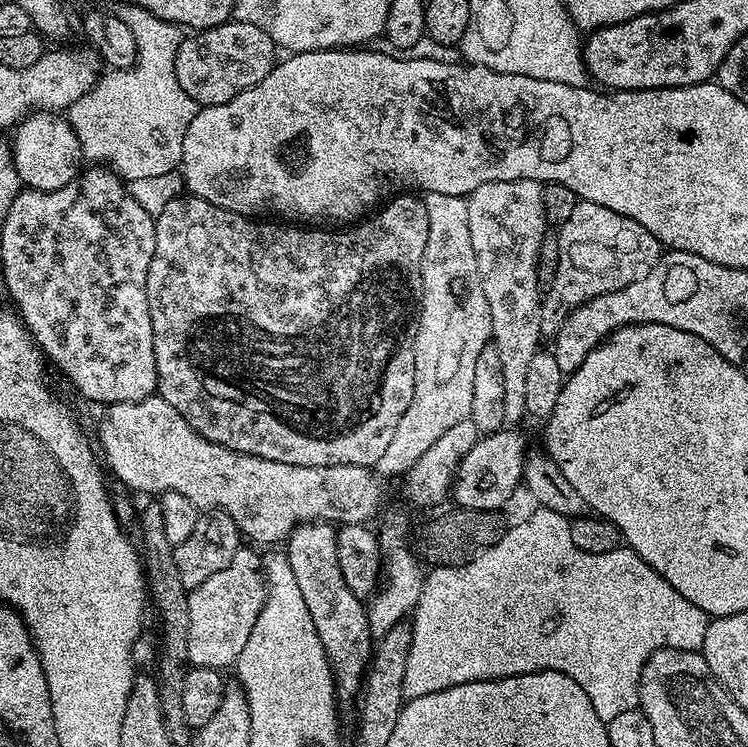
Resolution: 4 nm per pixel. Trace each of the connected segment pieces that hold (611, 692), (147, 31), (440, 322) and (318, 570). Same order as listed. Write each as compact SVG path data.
M537 507L521 524L513 523L508 531L494 542L486 550L482 550L472 560L458 566L446 566L445 568L433 567L424 577L424 585L420 591L420 597L416 607L410 616L412 625L412 641L410 650L406 654L406 674L402 677L402 694L405 701L414 698L422 698L422 694L434 694L438 690L446 690L450 686L458 686L466 682L478 682L479 680L500 680L503 676L517 676L518 674L530 674L531 672L545 672L554 670L574 678L582 690L586 690L586 698L598 710L598 718L610 721L618 718L626 710L637 710L640 702L640 675L642 666L659 648L677 648L678 650L690 650L691 652L703 649L709 617L694 602L688 602L662 578L633 548L621 546L610 550L606 554L586 554L586 550L578 550L574 546L574 538L570 538L569 517L562 514L554 514L554 510L546 510Z
M136 2L119 9L118 14L136 36L136 64L132 68L105 71L91 90L66 109L66 119L78 138L85 161L103 162L128 182L138 178L158 178L158 174L170 174L179 169L182 138L186 138L186 130L198 111L198 105L186 90L182 90L182 86L178 86L178 78L174 74L174 58L185 33L181 25L150 14Z
M425 192L422 199L426 206L426 214L430 218L430 238L426 238L426 254L422 254L422 266L420 267L420 321L414 338L414 398L410 398L410 406L406 406L406 414L402 414L402 422L398 422L398 430L394 430L394 438L390 438L390 446L382 453L378 468L381 473L388 476L403 477L450 430L450 426L458 426L458 422L470 417L470 402L474 398L474 362L480 351L485 348L492 339L492 323L490 322L490 306L486 302L486 294L482 294L482 282L478 274L478 262L474 258L474 246L470 246L470 214L468 213L468 202L465 197L454 194L438 194L437 192Z
M328 522L296 525L288 535L286 555L290 570L294 570L294 579L302 590L306 610L310 610L310 618L314 618L318 642L322 642L328 665L332 668L337 701L341 705L352 699L355 701L361 695L362 681L374 651L374 633L368 623L365 601L356 596L354 590L346 586L346 578L342 578L336 550L336 528Z

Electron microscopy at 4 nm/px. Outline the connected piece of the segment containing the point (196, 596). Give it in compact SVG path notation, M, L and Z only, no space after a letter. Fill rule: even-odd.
M241 546L230 558L230 562L218 574L210 574L202 586L191 589L188 594L188 613L190 614L190 626L188 627L188 654L187 663L193 668L214 668L217 670L231 669L237 658L242 654L242 646L246 646L246 638L250 636L250 630L256 621L268 590L264 582L264 570L262 567L261 553L256 553L255 547Z

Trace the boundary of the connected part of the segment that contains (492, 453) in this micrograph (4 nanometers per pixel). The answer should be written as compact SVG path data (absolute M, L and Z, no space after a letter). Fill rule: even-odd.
M501 430L491 434L481 435L476 445L462 458L456 468L454 481L454 500L462 508L477 508L478 510L503 509L504 503L512 496L512 491L521 487L524 478L524 440L516 430Z

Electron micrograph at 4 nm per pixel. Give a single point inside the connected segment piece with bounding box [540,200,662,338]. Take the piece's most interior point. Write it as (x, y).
(600, 251)

